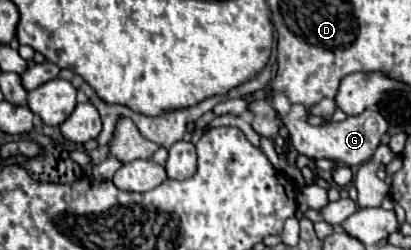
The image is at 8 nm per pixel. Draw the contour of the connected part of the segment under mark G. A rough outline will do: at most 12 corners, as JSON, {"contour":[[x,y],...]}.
{"contour":[[295,104],[283,122],[311,160],[347,166],[371,160],[387,122],[365,110],[343,122],[307,124]]}

